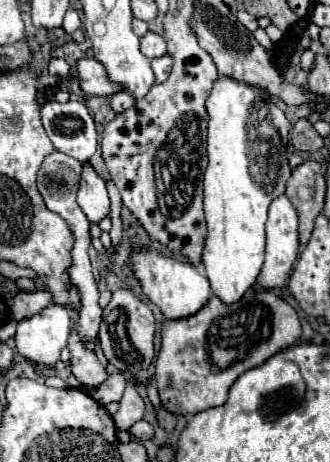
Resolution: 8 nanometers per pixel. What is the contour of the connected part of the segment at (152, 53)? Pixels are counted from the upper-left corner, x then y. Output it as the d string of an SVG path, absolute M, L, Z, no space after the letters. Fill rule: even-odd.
M148 32L140 38L140 50L144 56L148 56L150 60L152 58L160 58L166 54L166 40L164 36L160 34L154 34L154 32Z

